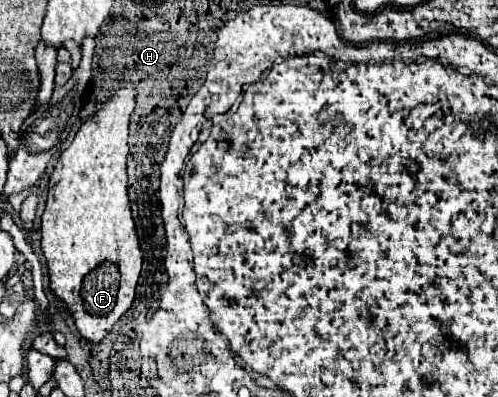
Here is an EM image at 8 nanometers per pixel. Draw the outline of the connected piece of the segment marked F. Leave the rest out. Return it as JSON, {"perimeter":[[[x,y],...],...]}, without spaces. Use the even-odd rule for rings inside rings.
{"perimeter":[[[123,85],[95,115],[85,121],[75,135],[73,143],[61,153],[51,177],[49,197],[41,217],[41,249],[49,267],[51,291],[67,303],[69,313],[75,319],[75,327],[83,339],[99,343],[121,315],[131,307],[135,299],[137,279],[141,275],[141,247],[135,235],[135,223],[127,197],[127,171],[125,161],[129,153],[129,117],[135,109],[135,91],[131,85]]]}

